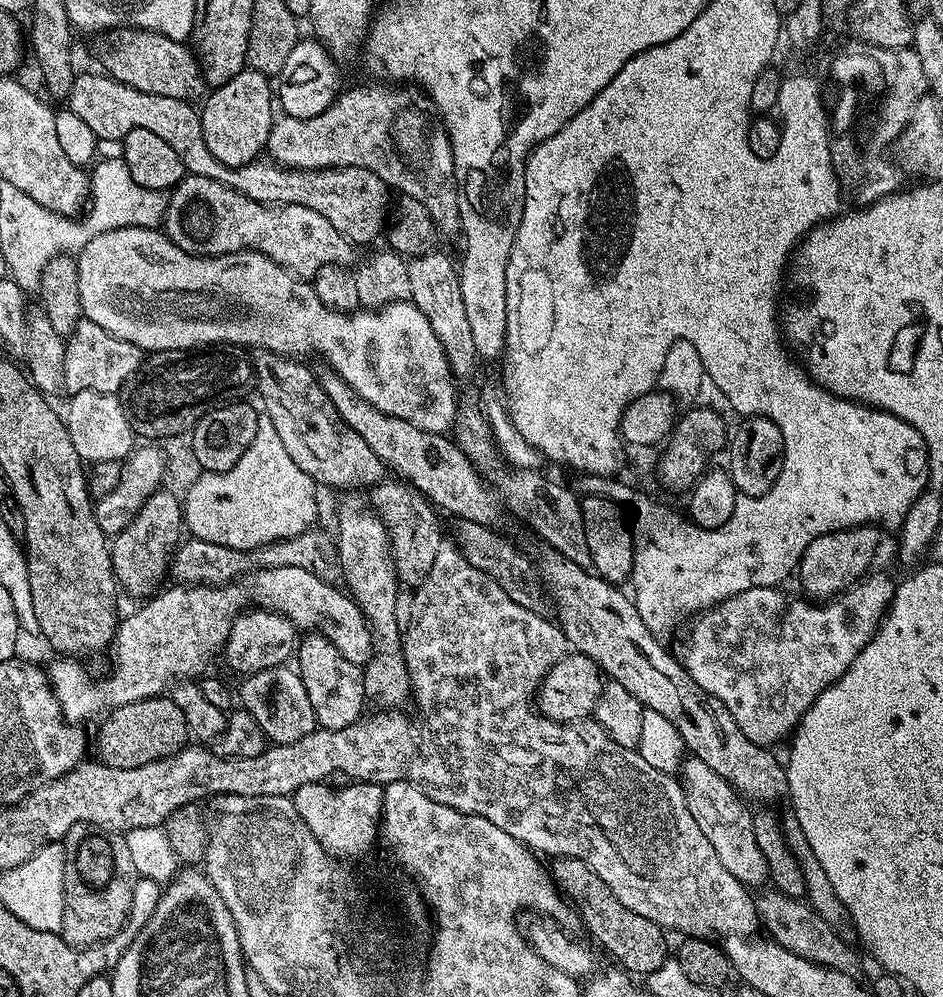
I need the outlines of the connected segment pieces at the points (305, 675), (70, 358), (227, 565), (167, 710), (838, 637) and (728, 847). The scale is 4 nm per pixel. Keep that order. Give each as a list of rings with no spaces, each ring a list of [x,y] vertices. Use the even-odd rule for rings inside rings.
[[[308,634],[299,641],[298,671],[302,686],[306,686],[306,695],[310,697],[310,706],[314,706],[317,725],[330,730],[342,730],[356,723],[365,715],[364,674],[361,665],[350,662],[328,641],[323,634]]]
[[[81,318],[78,326],[66,338],[63,391],[71,394],[82,390],[119,393],[120,389],[142,363],[142,350],[122,338],[114,338],[98,322]]]
[[[309,528],[300,535],[286,540],[277,540],[272,544],[260,545],[253,549],[228,547],[225,544],[210,543],[195,538],[185,539],[171,557],[170,572],[176,575],[181,583],[191,586],[194,584],[210,584],[220,587],[232,583],[242,576],[247,576],[258,569],[277,569],[278,566],[298,566],[317,574],[327,573],[331,562],[336,556],[334,542],[320,530]]]
[[[164,694],[127,703],[113,709],[104,719],[96,740],[94,738],[94,746],[98,748],[99,761],[109,768],[136,769],[149,765],[179,752],[190,738],[182,710]]]
[[[873,571],[864,577],[859,584],[853,584],[847,592],[829,599],[824,603],[816,603],[811,599],[799,600],[783,587],[754,588],[740,592],[729,600],[705,608],[693,615],[692,629],[688,632],[688,641],[684,644],[682,663],[690,678],[706,690],[706,694],[714,694],[730,710],[734,722],[738,722],[738,730],[750,738],[750,742],[761,746],[776,746],[780,739],[791,737],[801,718],[810,710],[810,706],[858,658],[858,654],[876,633],[872,626],[870,606],[887,606],[882,608],[882,615],[892,605],[892,596],[896,593],[896,584],[888,576]]]
[[[695,758],[683,761],[678,779],[680,785],[684,787],[686,806],[690,806],[690,814],[694,814],[694,822],[698,822],[710,846],[714,846],[714,854],[718,854],[722,866],[726,866],[726,870],[730,870],[730,874],[734,874],[738,882],[751,889],[756,890],[767,885],[769,879],[766,858],[762,856],[762,850],[758,850],[758,841],[754,838],[753,809],[749,807],[744,797],[726,782],[726,778],[710,770],[706,762]]]

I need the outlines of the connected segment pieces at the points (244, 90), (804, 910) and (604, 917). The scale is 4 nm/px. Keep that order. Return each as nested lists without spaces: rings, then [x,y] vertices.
[[[245,67],[244,71],[234,74],[230,82],[212,88],[203,104],[204,108],[199,109],[202,138],[206,138],[206,150],[210,150],[218,162],[241,168],[267,149],[274,123],[274,84],[269,77]]]
[[[772,886],[757,891],[754,899],[756,913],[760,915],[763,927],[772,931],[769,933],[776,943],[824,968],[833,968],[847,976],[856,976],[859,973],[859,954],[840,937],[841,933],[836,928],[830,926],[830,922],[826,922],[826,918],[822,918],[822,914],[812,909],[811,904],[795,896],[777,892]]]
[[[562,856],[551,861],[550,871],[557,888],[570,901],[578,920],[580,916],[589,934],[616,959],[613,961],[625,972],[646,978],[669,959],[670,948],[668,952],[664,945],[665,929],[650,922],[650,918],[642,918],[642,914],[634,914],[634,910],[626,910],[626,906],[614,898],[610,886],[606,886],[606,882],[602,882],[602,878],[598,878],[598,874],[586,866],[586,862],[576,856]]]

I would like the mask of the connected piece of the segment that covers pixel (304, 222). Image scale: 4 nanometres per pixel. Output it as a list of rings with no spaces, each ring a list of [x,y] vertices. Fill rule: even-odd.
[[[185,175],[184,179],[171,189],[168,209],[164,215],[162,231],[182,250],[192,256],[225,256],[231,252],[261,252],[266,258],[278,262],[287,272],[301,278],[315,277],[316,271],[327,264],[351,265],[357,249],[318,210],[297,204],[259,204],[236,188],[226,186],[214,178]]]

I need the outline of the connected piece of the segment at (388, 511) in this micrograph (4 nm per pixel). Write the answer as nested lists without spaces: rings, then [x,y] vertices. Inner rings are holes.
[[[385,479],[370,488],[370,503],[380,513],[380,520],[386,526],[392,539],[392,557],[396,559],[396,575],[411,586],[418,586],[430,574],[434,558],[442,543],[440,520],[437,509],[425,498],[424,493],[399,479]]]

